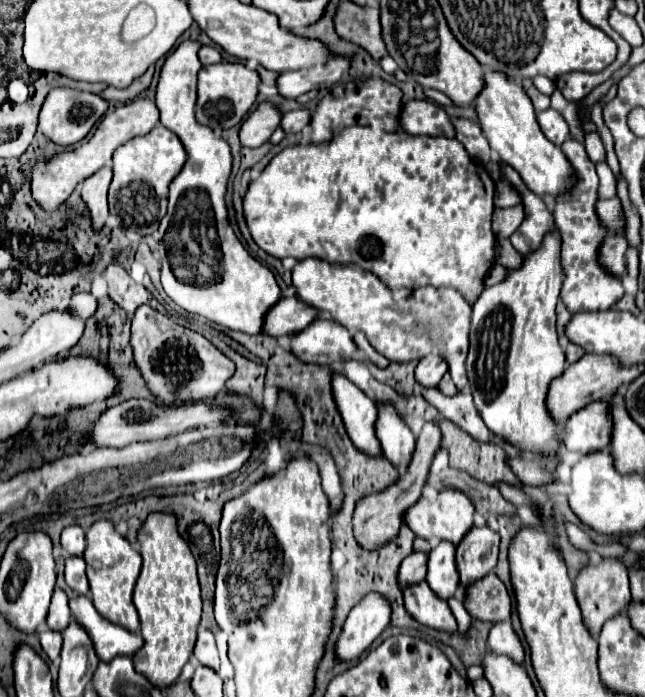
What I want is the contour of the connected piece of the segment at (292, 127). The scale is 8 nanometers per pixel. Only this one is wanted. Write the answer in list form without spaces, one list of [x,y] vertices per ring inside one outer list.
[[[302,108],[302,110],[294,110],[294,112],[288,112],[284,114],[282,118],[282,128],[292,134],[292,132],[300,132],[304,126],[308,126],[312,120],[312,112]]]

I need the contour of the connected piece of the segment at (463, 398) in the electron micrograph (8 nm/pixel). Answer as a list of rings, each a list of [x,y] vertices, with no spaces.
[[[428,388],[428,390],[422,390],[422,396],[434,408],[438,408],[442,418],[454,422],[456,426],[466,430],[472,438],[482,442],[498,440],[504,446],[502,438],[498,438],[492,430],[488,430],[488,426],[484,426],[484,420],[480,420],[480,412],[476,412],[476,404],[470,394],[458,392],[456,396],[444,396],[438,388]]]

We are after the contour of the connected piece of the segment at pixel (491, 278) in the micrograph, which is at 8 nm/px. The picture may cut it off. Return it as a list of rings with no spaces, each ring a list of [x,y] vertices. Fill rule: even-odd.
[[[494,264],[494,266],[488,270],[488,276],[484,278],[484,282],[486,282],[486,286],[498,284],[498,282],[502,282],[502,280],[504,280],[504,276],[506,276],[506,274],[508,274],[508,272],[506,272],[506,268],[504,268],[504,266]]]

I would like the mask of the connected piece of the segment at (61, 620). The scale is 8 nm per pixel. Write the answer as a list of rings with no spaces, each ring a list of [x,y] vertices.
[[[56,588],[54,596],[52,596],[52,604],[50,604],[50,612],[48,612],[48,626],[54,632],[64,632],[64,628],[68,628],[72,620],[70,608],[68,608],[68,596]]]

